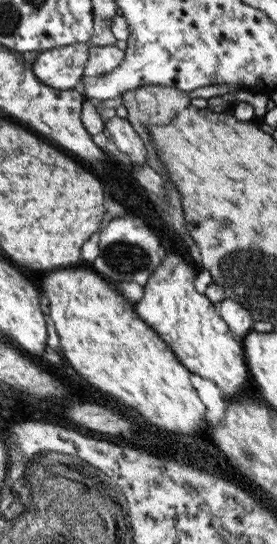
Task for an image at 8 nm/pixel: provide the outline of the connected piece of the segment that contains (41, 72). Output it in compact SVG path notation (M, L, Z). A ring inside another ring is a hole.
M89 41L61 46L40 52L39 57L32 62L34 74L49 88L69 90L81 87L81 78L84 75L84 65L88 58Z

